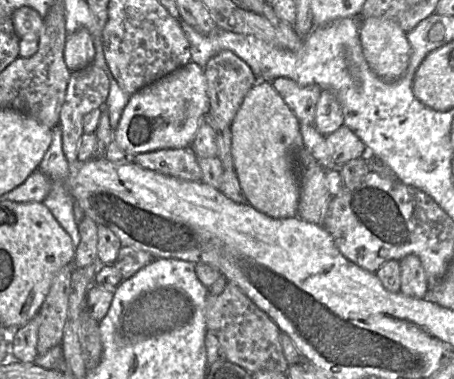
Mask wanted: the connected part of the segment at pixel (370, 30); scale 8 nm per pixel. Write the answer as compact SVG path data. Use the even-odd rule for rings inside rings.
M380 17L361 19L360 42L365 60L377 77L392 82L403 76L411 47L397 22Z

